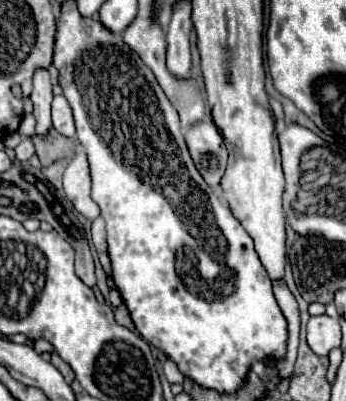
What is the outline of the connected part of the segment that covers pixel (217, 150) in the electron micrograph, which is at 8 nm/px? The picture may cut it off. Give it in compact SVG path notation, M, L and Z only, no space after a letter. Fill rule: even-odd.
M212 121L196 123L186 131L184 139L192 155L192 161L204 177L204 181L214 189L220 189L220 179L226 171L228 151L224 147L218 127Z

